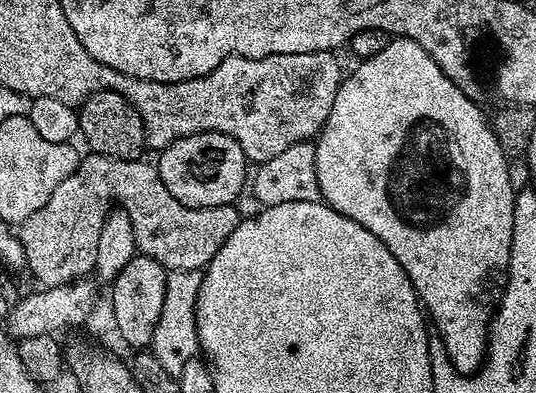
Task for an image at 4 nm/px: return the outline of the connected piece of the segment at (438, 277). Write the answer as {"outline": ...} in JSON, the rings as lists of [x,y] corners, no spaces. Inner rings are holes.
{"outline":[[[393,37],[382,52],[357,61],[355,65],[341,81],[334,96],[334,108],[330,108],[326,124],[314,139],[319,197],[342,212],[342,216],[350,216],[350,220],[362,224],[366,232],[374,232],[374,236],[390,248],[394,260],[402,264],[402,272],[410,276],[434,330],[436,325],[449,364],[456,369],[457,375],[474,374],[484,365],[488,327],[508,278],[517,195],[517,191],[512,190],[512,174],[508,171],[510,160],[502,152],[498,136],[494,136],[489,115],[484,115],[472,96],[458,88],[458,84],[434,64],[430,52],[414,40]],[[420,114],[428,114],[428,119],[440,118],[440,122],[456,134],[456,142],[460,142],[460,166],[464,166],[464,174],[468,174],[468,198],[464,198],[464,202],[452,210],[452,218],[448,218],[444,226],[436,226],[436,230],[408,230],[404,222],[396,222],[396,214],[392,214],[388,202],[384,202],[384,174],[388,174],[388,162],[392,162],[392,154],[396,154],[404,130],[415,118],[420,118]]]}

